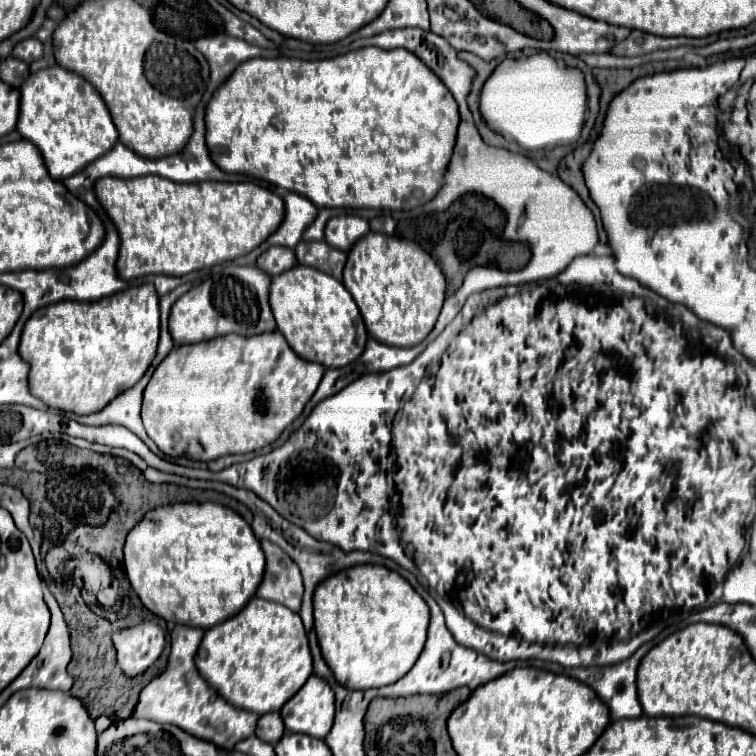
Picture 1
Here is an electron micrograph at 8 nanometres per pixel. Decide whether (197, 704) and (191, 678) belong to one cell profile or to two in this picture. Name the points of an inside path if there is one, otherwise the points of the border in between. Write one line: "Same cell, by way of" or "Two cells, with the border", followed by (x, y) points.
Same cell, by way of (194, 704)

